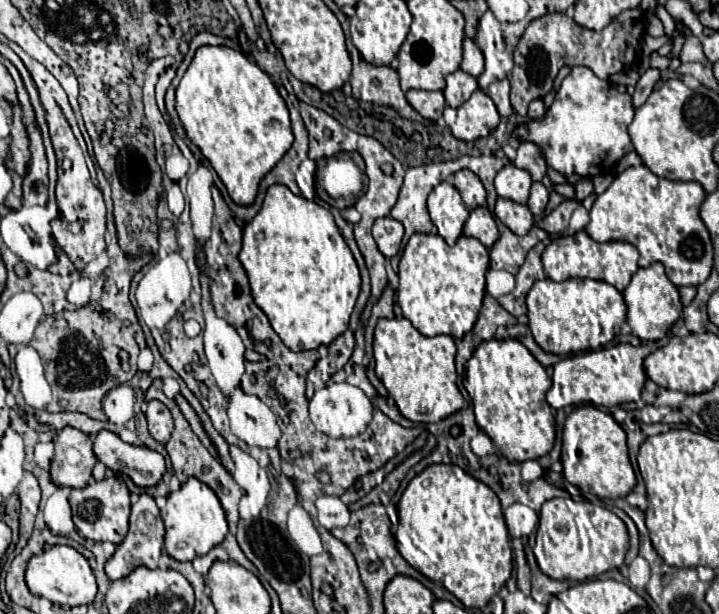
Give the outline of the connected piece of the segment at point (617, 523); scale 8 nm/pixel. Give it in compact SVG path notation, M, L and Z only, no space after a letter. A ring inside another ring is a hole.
M549 499L541 507L533 553L541 571L551 579L585 581L621 567L627 547L625 523L605 507L597 507L586 499L579 503L572 499Z

